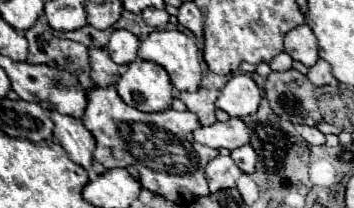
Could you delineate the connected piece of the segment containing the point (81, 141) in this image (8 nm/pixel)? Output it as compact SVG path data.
M52 112L50 118L54 122L54 140L62 144L72 162L88 170L92 166L94 136L90 136L82 120L74 120L72 116L64 116L58 112Z

